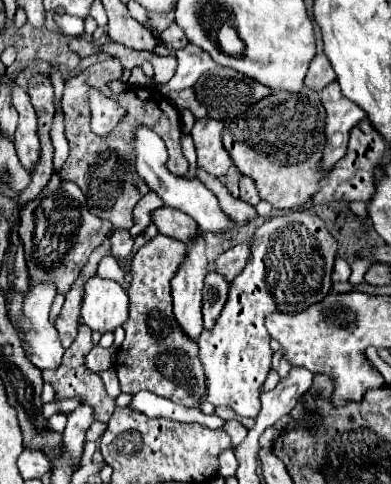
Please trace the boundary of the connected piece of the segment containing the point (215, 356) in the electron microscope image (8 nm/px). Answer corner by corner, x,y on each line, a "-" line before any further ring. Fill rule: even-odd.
302,209
300,213
290,213
290,215
280,215
264,221
250,243
250,263
238,273
238,277
230,283
230,293
228,301
216,319
216,325
212,329
204,329
202,335
198,337
198,347
200,347
200,361
206,371
206,399
212,405
226,405
234,409
236,415
242,417
256,417
260,411
260,393
262,385
268,377
270,365
272,365
272,347
270,347
270,335
264,327
266,315
272,315
274,311
280,311
274,299
282,299
282,307
286,313
298,313
306,311
306,307
322,301
332,289
332,269
334,269
334,259
336,259
336,241
328,233
326,225
322,219
316,215
308,213

